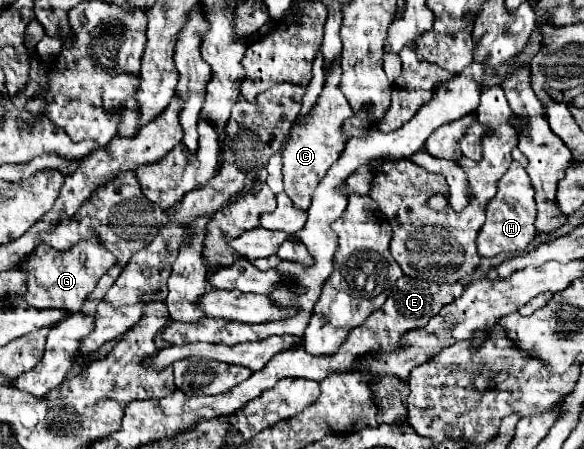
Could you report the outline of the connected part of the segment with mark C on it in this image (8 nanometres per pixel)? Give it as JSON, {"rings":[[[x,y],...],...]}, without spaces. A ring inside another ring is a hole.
{"rings":[[[333,61],[327,67],[327,77],[325,77],[321,95],[313,103],[309,115],[305,115],[301,121],[297,121],[291,127],[289,141],[287,141],[285,149],[281,151],[285,193],[291,197],[291,201],[299,209],[309,209],[313,189],[325,177],[325,171],[329,171],[329,167],[339,159],[339,155],[347,143],[345,135],[341,135],[341,123],[349,115],[353,115],[353,109],[351,109],[349,101],[345,99],[345,95],[341,93],[339,81],[341,81],[341,65],[339,65],[339,61]]]}

